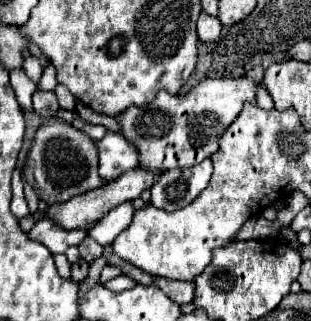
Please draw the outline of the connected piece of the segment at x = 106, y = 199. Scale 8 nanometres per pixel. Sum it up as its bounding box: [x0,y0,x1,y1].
[47,168,161,228]

